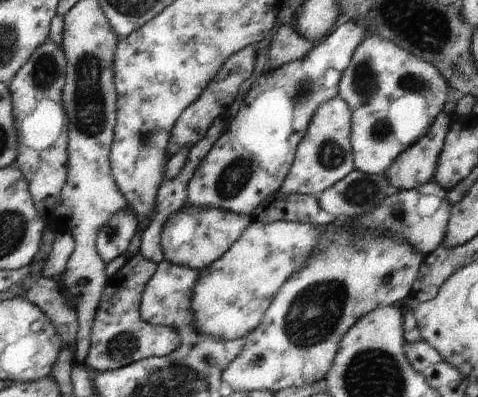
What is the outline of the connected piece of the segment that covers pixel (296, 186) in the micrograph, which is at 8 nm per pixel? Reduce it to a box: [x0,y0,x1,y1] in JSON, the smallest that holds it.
[280,95,355,196]

